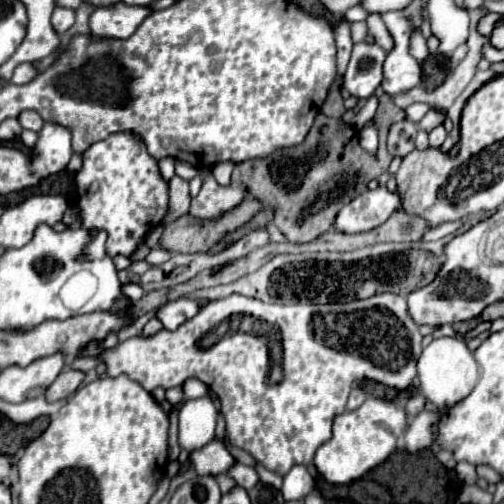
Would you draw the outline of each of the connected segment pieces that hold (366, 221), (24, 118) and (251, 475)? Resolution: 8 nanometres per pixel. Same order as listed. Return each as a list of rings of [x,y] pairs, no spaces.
[[[376,188],[376,190],[366,190],[360,196],[356,196],[350,204],[346,204],[338,216],[336,216],[336,224],[334,228],[344,232],[344,234],[356,234],[356,232],[366,232],[372,230],[380,224],[384,224],[396,210],[400,210],[400,194],[398,192],[390,192],[388,188]]]
[[[22,112],[22,114],[18,116],[18,120],[20,120],[22,128],[34,130],[34,132],[42,130],[42,126],[44,126],[44,120],[42,120],[42,116],[40,116],[38,112]]]
[[[244,464],[232,466],[230,472],[228,472],[228,476],[232,476],[238,482],[238,486],[242,486],[244,490],[252,490],[260,482],[256,470],[252,466],[244,466]]]

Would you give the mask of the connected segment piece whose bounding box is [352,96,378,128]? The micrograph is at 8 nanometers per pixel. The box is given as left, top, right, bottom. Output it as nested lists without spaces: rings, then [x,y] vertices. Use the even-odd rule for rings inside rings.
[[[370,96],[370,98],[368,98],[368,102],[362,106],[362,110],[354,116],[352,124],[354,124],[356,128],[362,128],[366,122],[370,122],[370,120],[374,118],[376,108],[378,108],[378,98],[376,98],[376,96]]]

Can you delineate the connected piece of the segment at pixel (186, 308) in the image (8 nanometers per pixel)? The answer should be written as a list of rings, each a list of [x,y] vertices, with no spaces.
[[[178,298],[162,304],[156,312],[156,318],[164,324],[166,330],[176,330],[188,318],[192,318],[200,310],[200,304],[190,298]]]

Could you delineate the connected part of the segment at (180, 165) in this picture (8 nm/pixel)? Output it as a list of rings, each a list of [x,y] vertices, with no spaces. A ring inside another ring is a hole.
[[[176,160],[176,174],[178,174],[180,178],[184,178],[184,180],[192,180],[192,178],[198,174],[198,170],[196,170],[192,164],[188,164],[188,162]]]

